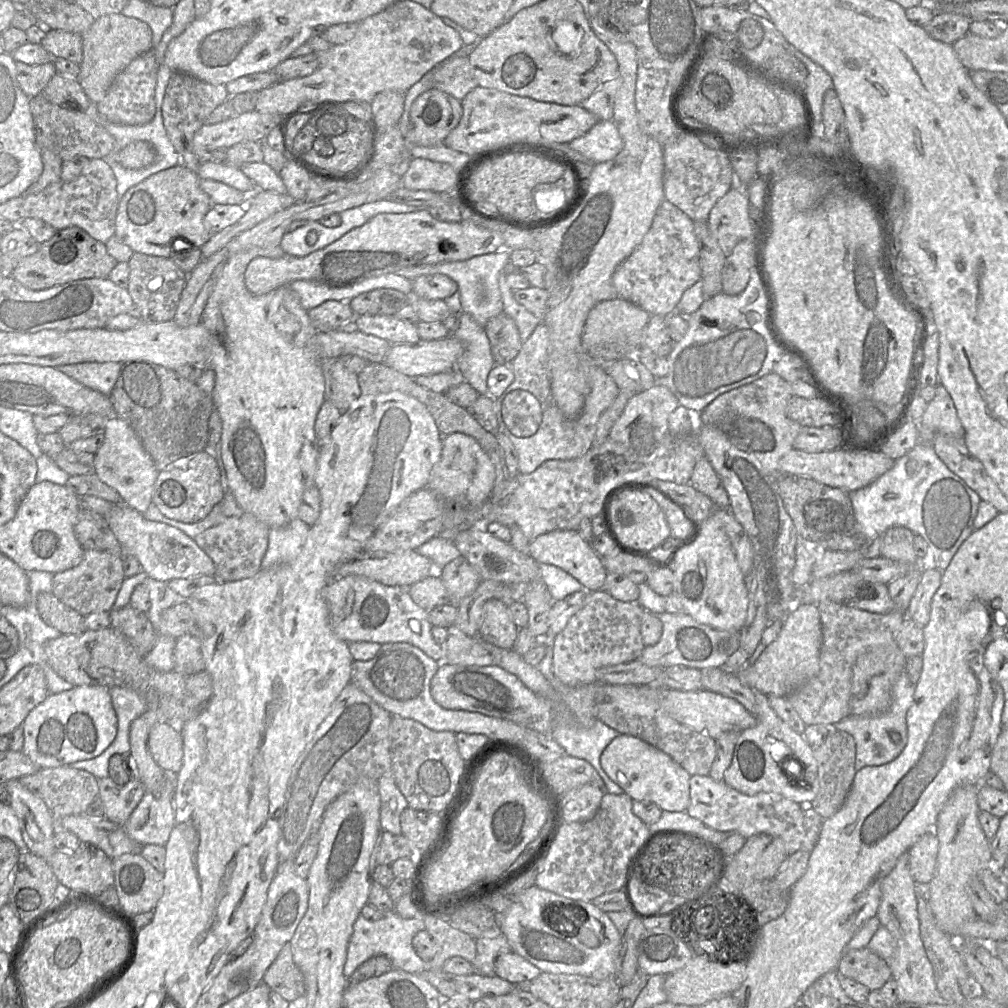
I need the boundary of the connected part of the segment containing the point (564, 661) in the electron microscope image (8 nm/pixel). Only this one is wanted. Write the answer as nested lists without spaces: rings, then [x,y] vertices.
[[[603,589],[588,592],[583,607],[554,638],[554,676],[567,686],[588,685],[596,682],[598,669],[636,660],[645,648],[641,622],[646,611],[638,601],[616,600]]]

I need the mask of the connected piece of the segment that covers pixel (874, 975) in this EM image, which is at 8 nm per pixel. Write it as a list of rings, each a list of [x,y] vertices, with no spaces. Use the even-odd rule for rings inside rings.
[[[867,947],[845,952],[836,970],[870,991],[880,990],[893,977],[887,962]]]

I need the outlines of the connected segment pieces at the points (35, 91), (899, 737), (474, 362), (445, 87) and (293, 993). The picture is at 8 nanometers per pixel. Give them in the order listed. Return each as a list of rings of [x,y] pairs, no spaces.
[[[17,61],[15,64],[18,84],[29,97],[41,94],[50,79],[57,73],[53,62],[28,65]]]
[[[906,669],[901,673],[892,688],[890,709],[879,716],[849,715],[835,725],[837,731],[847,732],[856,742],[857,771],[866,766],[880,766],[897,758],[907,744],[907,713],[914,701],[915,684],[911,682]]]
[[[461,312],[458,319],[459,327],[450,335],[463,343],[464,352],[455,369],[462,373],[465,382],[480,395],[488,394],[487,378],[490,370],[496,365],[489,339],[484,328],[469,314]]]
[[[452,55],[431,71],[433,88],[448,93],[460,101],[478,86],[466,55]]]
[[[289,942],[282,947],[276,959],[266,970],[262,982],[288,1002],[305,995],[304,977],[293,961]]]

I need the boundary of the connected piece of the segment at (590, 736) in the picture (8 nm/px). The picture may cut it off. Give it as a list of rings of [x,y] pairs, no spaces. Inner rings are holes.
[[[600,720],[591,725],[557,724],[550,734],[567,756],[580,758],[589,762],[602,778],[606,792],[614,795],[623,794],[623,789],[606,774],[600,764],[600,757],[611,741],[620,735]]]

